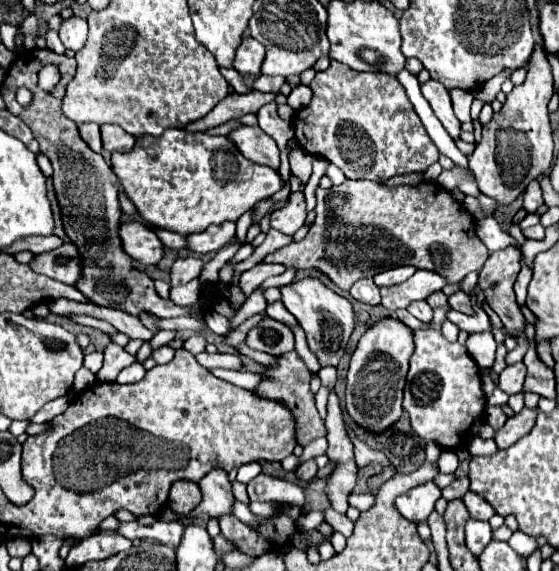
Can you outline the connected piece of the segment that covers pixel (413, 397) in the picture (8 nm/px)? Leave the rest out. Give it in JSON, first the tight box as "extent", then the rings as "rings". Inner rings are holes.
{"extent":[404,307,486,449],"rings":[[[440,307],[426,329],[414,333],[414,353],[410,357],[408,379],[404,387],[404,411],[410,415],[412,429],[424,441],[436,441],[440,447],[458,449],[466,447],[478,435],[486,421],[486,397],[482,391],[478,365],[460,343],[450,343],[442,337],[440,329],[451,308]]]}

